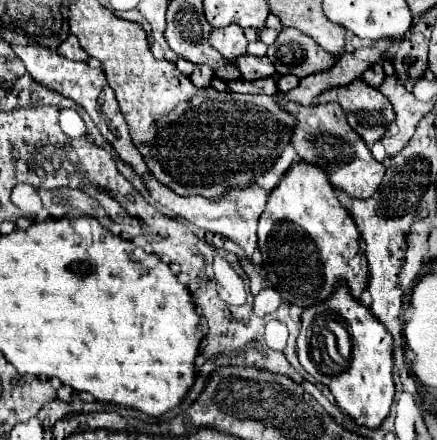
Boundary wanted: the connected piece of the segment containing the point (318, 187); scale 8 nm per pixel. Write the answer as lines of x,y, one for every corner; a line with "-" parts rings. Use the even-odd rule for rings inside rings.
306,161
294,163
280,179
280,183
268,195
268,203
258,221
258,245
264,259
264,271
274,289
280,291
282,301
296,303
300,307
324,301
338,279
350,285
352,295
358,299
368,281
368,263
364,257
364,243
352,215
336,197
336,189
328,181
328,173
318,169
318,165
308,165

